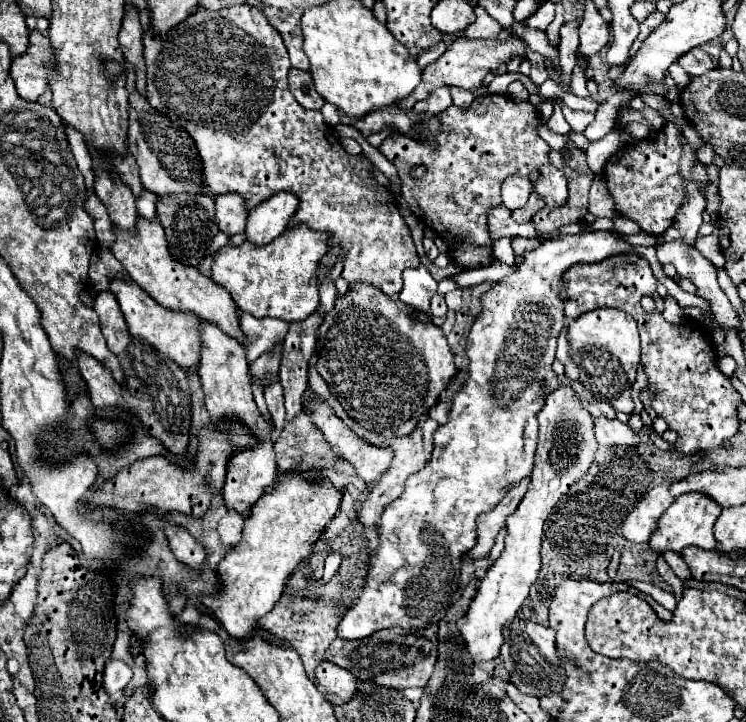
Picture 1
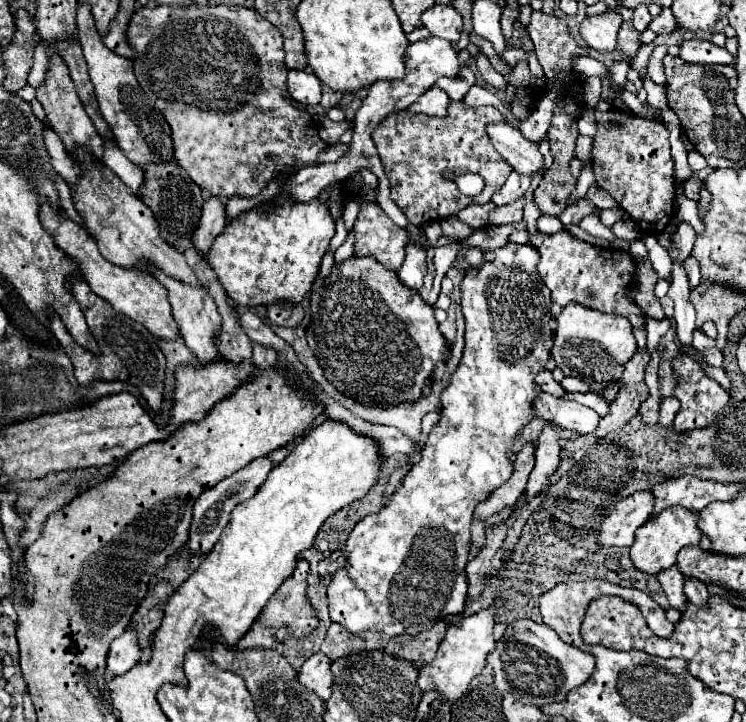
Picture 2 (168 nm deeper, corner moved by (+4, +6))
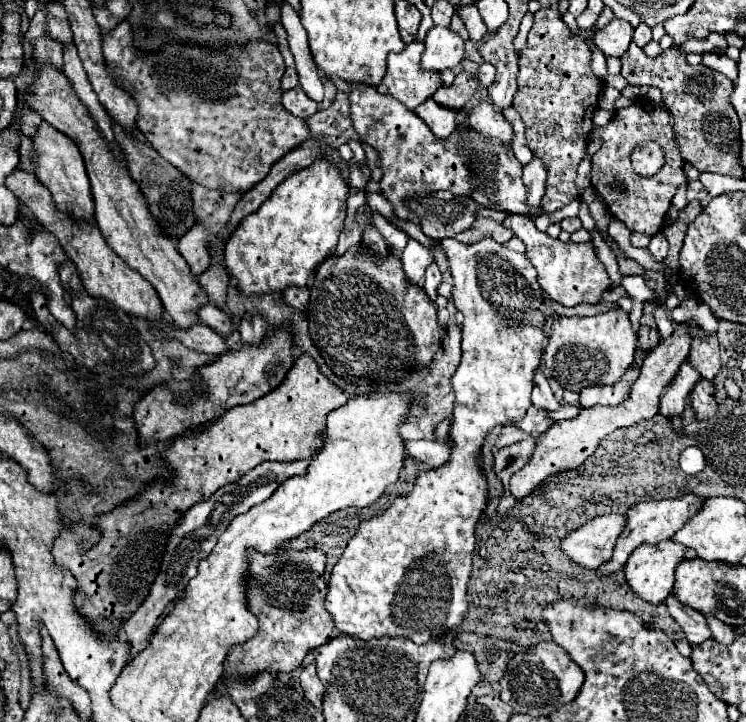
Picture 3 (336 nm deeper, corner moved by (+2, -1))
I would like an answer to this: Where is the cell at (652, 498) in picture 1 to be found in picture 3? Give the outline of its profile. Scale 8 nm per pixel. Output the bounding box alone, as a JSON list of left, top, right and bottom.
[560,514,624,570]

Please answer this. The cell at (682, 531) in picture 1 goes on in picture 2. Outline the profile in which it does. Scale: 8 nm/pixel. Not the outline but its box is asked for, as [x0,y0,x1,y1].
[630,505,702,575]

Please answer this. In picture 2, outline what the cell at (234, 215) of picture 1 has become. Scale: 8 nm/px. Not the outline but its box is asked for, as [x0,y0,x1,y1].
[194,197,226,253]

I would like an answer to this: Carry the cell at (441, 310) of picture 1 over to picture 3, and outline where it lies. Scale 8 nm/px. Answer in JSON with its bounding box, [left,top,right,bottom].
[424,264,442,300]

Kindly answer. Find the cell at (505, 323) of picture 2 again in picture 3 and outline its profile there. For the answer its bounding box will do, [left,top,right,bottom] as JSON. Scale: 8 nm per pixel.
[326,238,544,644]

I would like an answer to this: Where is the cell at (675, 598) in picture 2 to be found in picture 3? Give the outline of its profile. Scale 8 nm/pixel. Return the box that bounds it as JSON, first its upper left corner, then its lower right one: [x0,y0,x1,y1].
[666,596,712,646]

